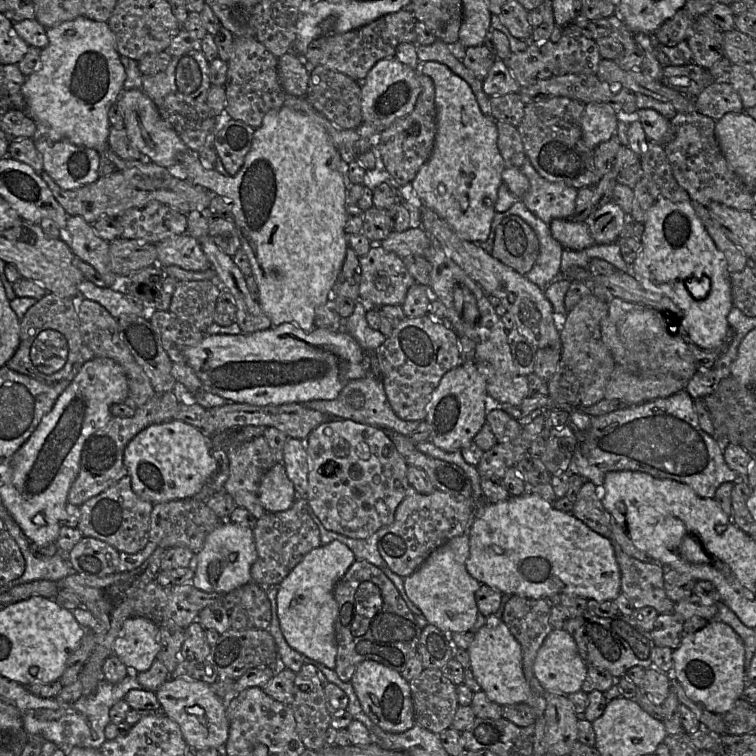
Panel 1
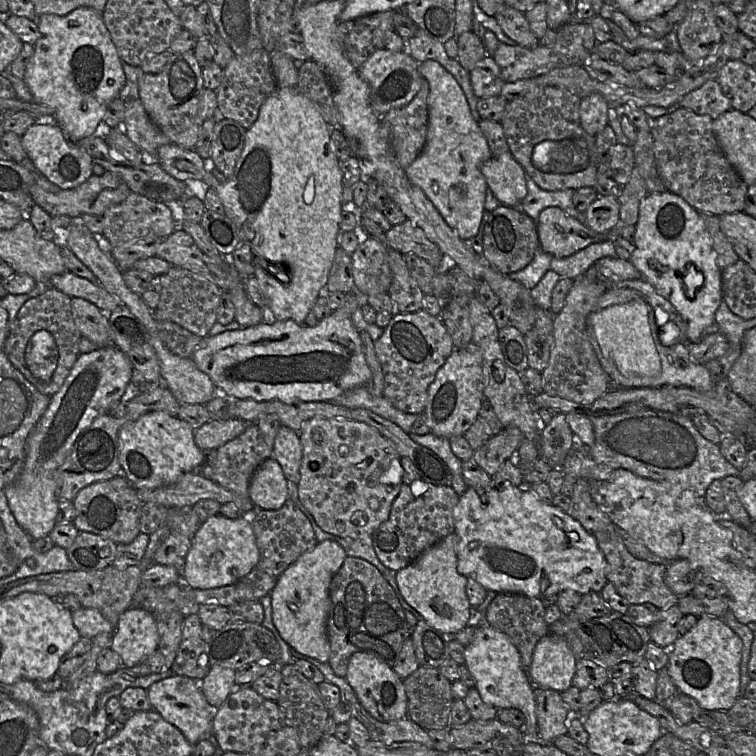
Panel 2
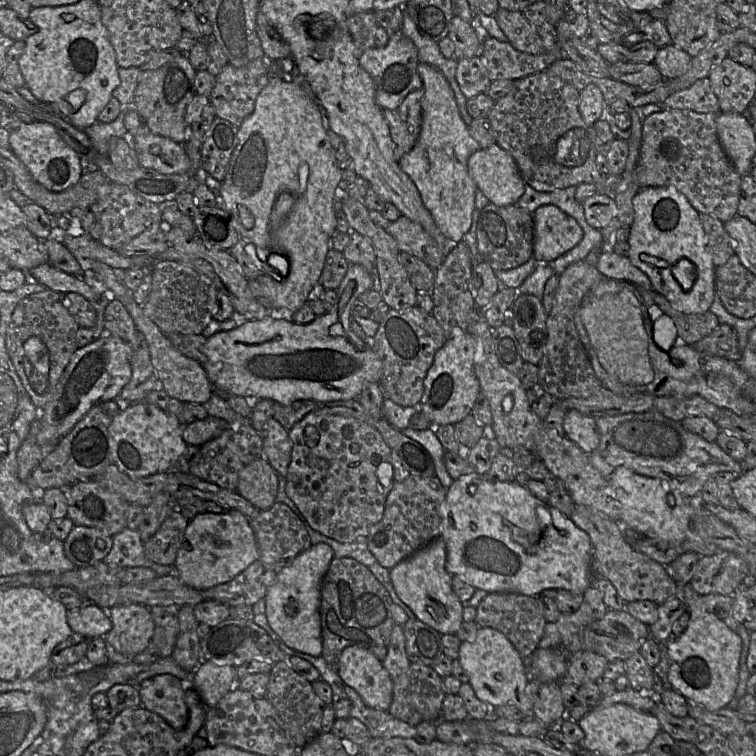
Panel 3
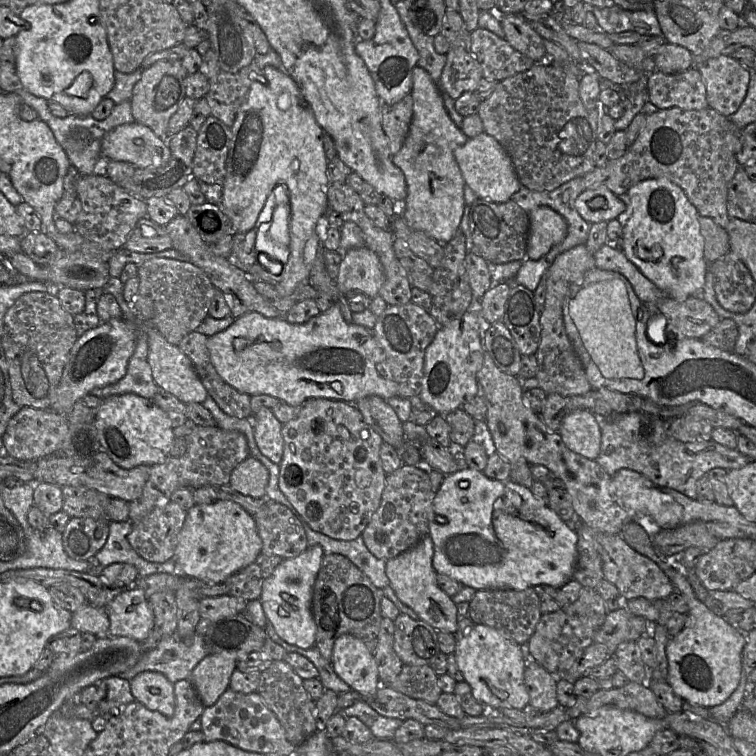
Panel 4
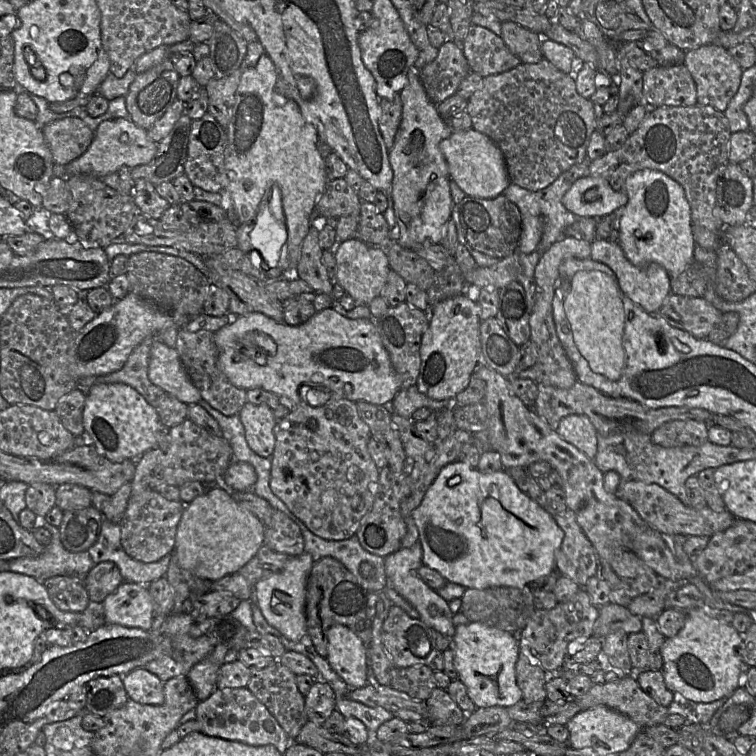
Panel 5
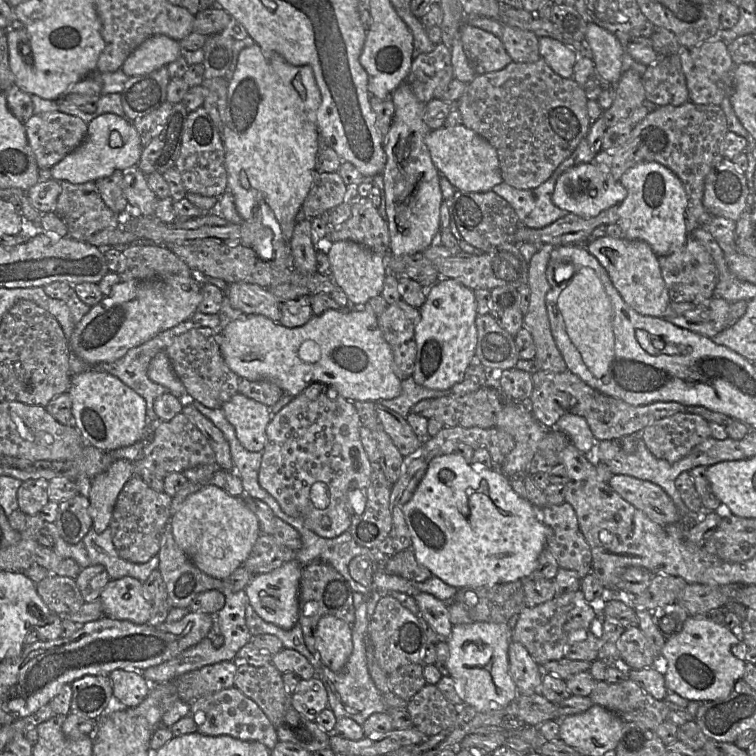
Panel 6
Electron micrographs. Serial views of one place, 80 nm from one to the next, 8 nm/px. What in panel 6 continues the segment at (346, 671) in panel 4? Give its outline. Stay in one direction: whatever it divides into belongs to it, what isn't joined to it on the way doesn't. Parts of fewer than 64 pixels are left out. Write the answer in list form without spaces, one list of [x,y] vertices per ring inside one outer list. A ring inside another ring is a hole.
[[[334,616],[322,617],[315,632],[318,657],[334,672],[342,672],[352,652],[352,627]]]

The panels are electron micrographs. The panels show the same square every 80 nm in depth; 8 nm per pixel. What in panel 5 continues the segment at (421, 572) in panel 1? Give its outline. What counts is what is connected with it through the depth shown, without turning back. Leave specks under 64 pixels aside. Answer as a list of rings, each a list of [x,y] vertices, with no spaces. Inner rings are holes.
[[[418,540],[410,548],[400,548],[385,557],[385,572],[388,585],[405,598],[421,615],[421,620],[442,634],[453,637],[456,626],[453,623],[453,613],[449,603],[437,591],[429,587],[418,575],[418,569],[423,565],[423,549]]]

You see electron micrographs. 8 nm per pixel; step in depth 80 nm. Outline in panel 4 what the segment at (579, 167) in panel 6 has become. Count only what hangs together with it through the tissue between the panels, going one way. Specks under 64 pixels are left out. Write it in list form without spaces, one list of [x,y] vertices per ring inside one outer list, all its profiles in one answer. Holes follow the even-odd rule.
[[[606,187],[587,189],[575,200],[575,208],[582,218],[590,224],[618,219],[627,205]]]

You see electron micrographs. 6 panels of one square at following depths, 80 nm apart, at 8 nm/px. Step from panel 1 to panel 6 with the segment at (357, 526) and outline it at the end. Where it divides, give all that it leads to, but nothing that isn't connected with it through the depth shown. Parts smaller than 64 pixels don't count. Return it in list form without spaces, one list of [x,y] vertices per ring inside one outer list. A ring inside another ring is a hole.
[[[320,382],[311,384],[300,395],[294,397],[288,405],[283,407],[274,417],[272,417],[267,426],[267,440],[262,452],[258,482],[264,490],[275,498],[286,514],[297,519],[306,528],[323,538],[335,538],[342,533],[349,531],[353,517],[357,514],[361,514],[365,509],[367,489],[370,484],[373,465],[369,461],[360,439],[360,428],[362,426],[360,416],[354,403],[340,396],[334,387]]]

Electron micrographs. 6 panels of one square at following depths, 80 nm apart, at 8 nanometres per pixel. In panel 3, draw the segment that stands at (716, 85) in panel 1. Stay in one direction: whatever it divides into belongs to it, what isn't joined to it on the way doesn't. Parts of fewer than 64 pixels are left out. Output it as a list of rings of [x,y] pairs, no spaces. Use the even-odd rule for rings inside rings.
[[[708,77],[670,95],[662,106],[665,109],[688,109],[697,113],[720,113],[719,100]]]

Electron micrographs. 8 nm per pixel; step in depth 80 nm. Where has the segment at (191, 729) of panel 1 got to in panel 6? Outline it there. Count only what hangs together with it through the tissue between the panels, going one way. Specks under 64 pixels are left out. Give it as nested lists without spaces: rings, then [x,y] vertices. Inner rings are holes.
[[[114,670],[109,678],[113,695],[122,707],[135,708],[148,696],[151,685],[140,671]]]

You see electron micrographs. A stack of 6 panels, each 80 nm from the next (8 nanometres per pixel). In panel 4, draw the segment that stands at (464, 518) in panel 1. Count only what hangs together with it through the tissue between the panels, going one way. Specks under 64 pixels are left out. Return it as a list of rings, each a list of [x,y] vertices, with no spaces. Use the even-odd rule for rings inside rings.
[[[404,464],[387,474],[380,506],[361,535],[369,551],[376,558],[387,561],[428,536],[430,524],[435,519],[433,501],[436,492],[432,489],[429,472],[423,467]]]

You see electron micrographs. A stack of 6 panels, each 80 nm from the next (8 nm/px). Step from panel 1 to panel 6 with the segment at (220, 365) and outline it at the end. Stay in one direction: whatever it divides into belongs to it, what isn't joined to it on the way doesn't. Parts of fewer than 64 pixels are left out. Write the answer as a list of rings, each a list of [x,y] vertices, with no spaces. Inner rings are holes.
[[[367,307],[349,312],[329,309],[296,328],[287,328],[263,315],[250,315],[232,321],[220,330],[220,335],[222,355],[234,373],[251,381],[269,380],[293,397],[316,382],[334,387],[340,396],[352,402],[375,403],[394,399],[401,393],[401,380],[395,373],[392,349],[379,328],[378,316]]]

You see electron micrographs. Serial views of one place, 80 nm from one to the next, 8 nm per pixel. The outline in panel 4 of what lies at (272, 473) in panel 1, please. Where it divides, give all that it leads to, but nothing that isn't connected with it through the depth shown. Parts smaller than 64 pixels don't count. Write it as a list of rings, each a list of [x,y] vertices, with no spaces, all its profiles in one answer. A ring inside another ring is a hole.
[[[249,456],[233,470],[229,486],[242,495],[264,499],[268,483],[268,469],[259,460]]]

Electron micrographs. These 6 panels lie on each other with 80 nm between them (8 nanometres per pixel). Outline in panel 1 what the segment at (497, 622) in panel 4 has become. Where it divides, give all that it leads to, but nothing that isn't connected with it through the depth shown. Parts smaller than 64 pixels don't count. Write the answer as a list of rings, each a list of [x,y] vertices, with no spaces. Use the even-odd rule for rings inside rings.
[[[510,595],[503,606],[500,616],[501,620],[507,625],[512,635],[521,645],[523,673],[528,683],[534,676],[533,663],[537,652],[553,629],[549,622],[550,609],[551,607],[548,606],[544,599],[531,599],[519,595]]]

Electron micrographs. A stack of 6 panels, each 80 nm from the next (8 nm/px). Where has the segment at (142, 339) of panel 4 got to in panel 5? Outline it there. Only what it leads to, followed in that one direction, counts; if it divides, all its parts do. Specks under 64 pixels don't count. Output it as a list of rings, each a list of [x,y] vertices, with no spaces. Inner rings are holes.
[[[151,336],[143,340],[130,354],[125,365],[118,371],[102,376],[78,379],[78,388],[86,393],[96,384],[127,384],[139,392],[156,409],[159,399],[166,394],[163,389],[153,384],[148,377],[151,349],[157,340],[156,336]]]

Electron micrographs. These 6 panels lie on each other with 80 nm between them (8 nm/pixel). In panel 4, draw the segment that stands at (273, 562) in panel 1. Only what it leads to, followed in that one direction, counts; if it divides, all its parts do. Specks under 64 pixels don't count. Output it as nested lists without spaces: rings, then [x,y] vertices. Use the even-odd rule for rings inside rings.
[[[266,499],[254,519],[263,543],[263,554],[284,560],[296,557],[309,548],[302,524],[286,506]]]

